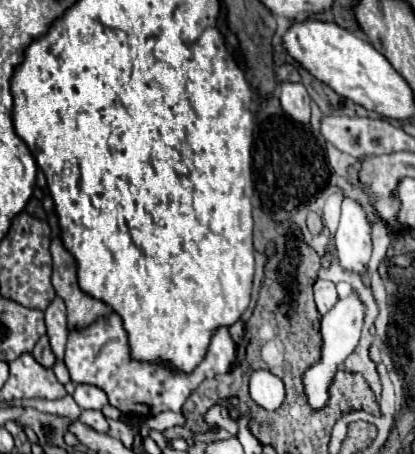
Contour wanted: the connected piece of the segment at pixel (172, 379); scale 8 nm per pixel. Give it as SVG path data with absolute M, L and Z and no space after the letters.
M106 314L84 330L72 330L68 334L64 364L70 372L72 382L76 384L92 384L106 392L110 404L118 408L122 414L142 414L154 416L166 410L180 412L182 404L190 398L190 394L206 380L216 374L224 374L230 370L236 356L236 344L226 328L218 328L214 340L210 342L206 360L192 374L178 374L164 366L156 364L140 364L130 358L128 336L122 328L122 320L118 314Z

